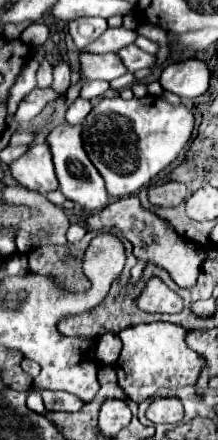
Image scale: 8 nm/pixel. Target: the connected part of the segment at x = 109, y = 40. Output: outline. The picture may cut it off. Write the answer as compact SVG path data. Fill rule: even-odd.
M108 28L96 42L92 42L86 52L94 52L94 54L102 54L102 52L118 52L124 46L134 44L136 40L136 32L134 30L126 30L126 28Z

